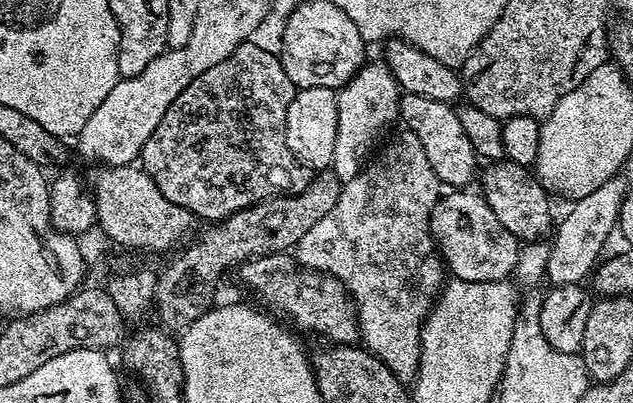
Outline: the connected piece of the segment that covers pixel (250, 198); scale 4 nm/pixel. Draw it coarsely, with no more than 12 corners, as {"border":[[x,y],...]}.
{"border":[[239,45],[169,103],[141,168],[207,223],[299,193],[296,87]]}

